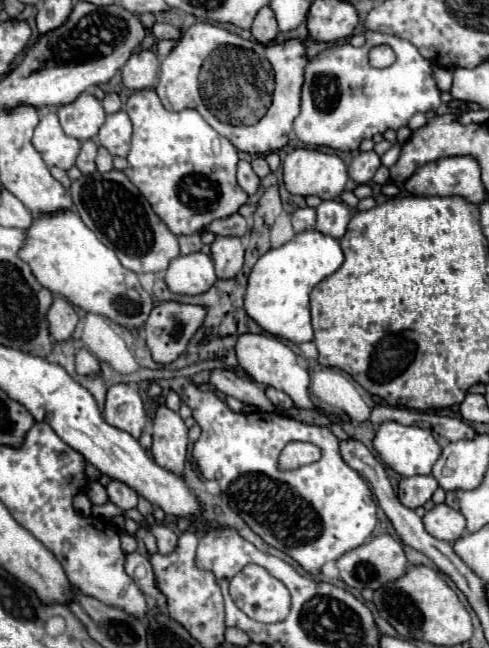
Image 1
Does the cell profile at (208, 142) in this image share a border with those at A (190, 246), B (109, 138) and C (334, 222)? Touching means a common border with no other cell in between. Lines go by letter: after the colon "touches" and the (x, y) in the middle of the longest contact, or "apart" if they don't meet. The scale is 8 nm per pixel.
A: touches (188, 234)
B: touches (131, 129)
C: apart

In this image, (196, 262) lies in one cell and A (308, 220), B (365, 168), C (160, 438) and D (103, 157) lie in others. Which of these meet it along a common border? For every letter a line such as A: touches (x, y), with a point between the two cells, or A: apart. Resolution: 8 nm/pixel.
A: apart
B: apart
C: apart
D: apart

